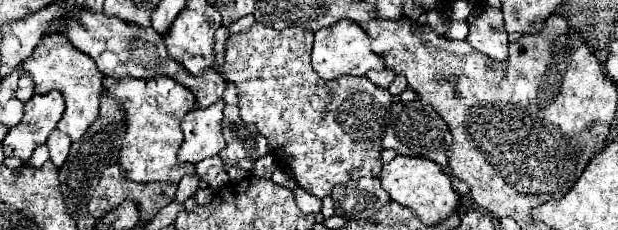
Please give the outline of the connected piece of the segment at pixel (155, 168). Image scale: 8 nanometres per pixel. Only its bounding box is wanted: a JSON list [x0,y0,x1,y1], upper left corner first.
[104,76,196,182]

